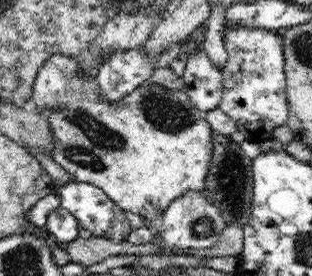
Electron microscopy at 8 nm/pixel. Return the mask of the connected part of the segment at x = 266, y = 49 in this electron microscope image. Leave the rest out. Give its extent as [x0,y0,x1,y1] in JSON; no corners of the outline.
[220,30,289,144]

